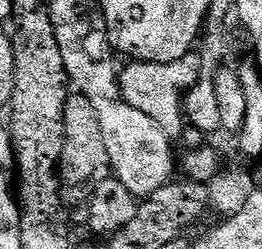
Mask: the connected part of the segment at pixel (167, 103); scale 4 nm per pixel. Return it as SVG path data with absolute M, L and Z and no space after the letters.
M196 52L168 63L133 61L119 71L121 96L130 106L148 115L171 140L176 140L184 128L182 98L180 93L188 91L200 78L202 60Z

